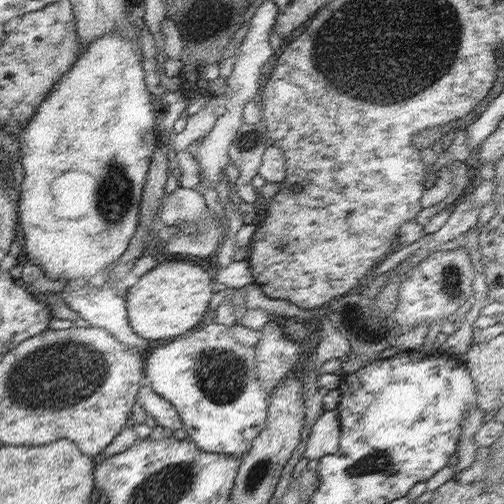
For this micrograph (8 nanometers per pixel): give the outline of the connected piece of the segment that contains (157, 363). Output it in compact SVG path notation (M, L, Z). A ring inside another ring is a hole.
M209 319L200 325L199 330L180 335L170 344L152 348L145 356L145 381L161 398L174 406L183 422L181 429L198 448L241 458L266 426L269 396L256 377L256 346L240 344L230 327Z

